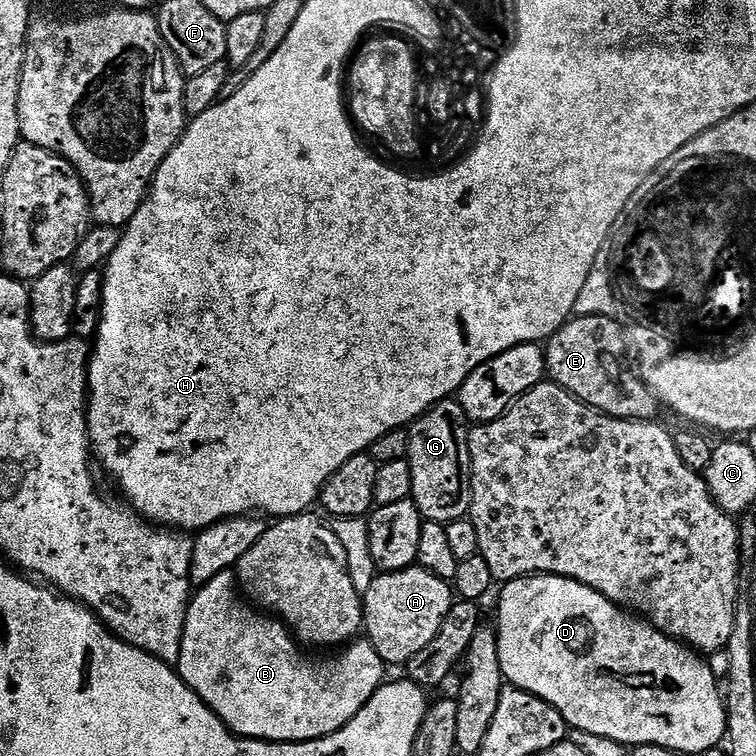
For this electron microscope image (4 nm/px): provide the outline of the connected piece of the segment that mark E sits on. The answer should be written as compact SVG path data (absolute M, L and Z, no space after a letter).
M589 314L586 317L575 317L569 319L558 331L550 337L546 344L546 372L551 383L560 388L566 389L571 396L576 396L587 404L589 408L604 413L606 416L613 416L619 420L652 420L655 417L658 401L656 395L645 386L635 371L627 372L620 365L620 355L624 348L616 344L616 332L618 325L608 317Z

